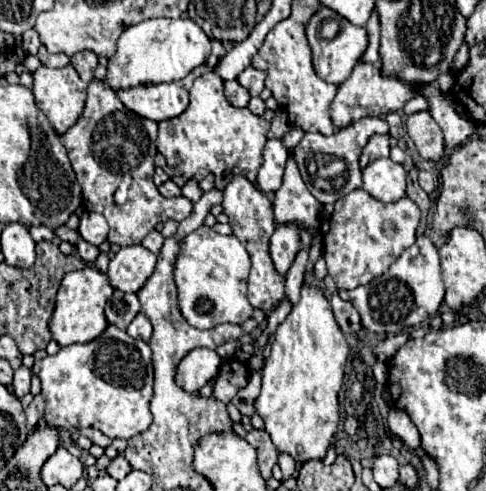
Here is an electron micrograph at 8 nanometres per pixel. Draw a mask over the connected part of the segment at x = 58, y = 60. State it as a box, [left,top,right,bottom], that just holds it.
[37,46,70,68]

